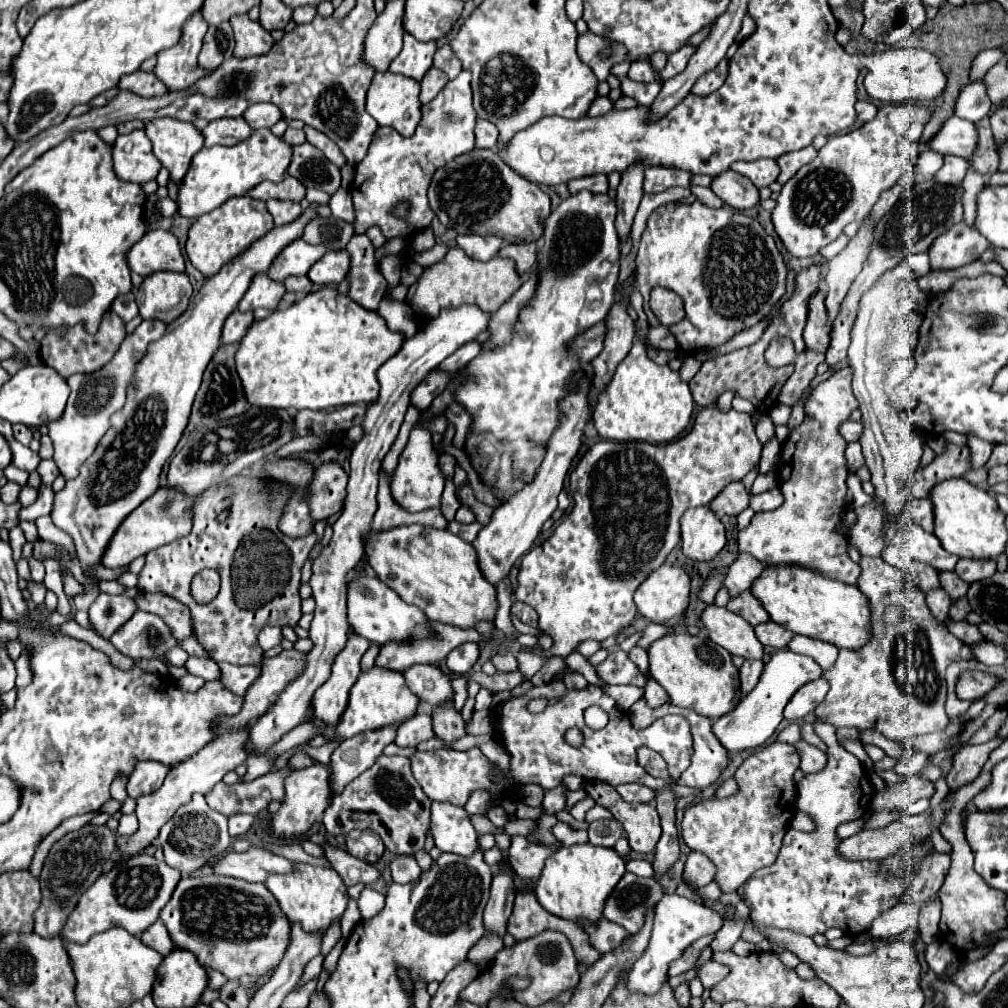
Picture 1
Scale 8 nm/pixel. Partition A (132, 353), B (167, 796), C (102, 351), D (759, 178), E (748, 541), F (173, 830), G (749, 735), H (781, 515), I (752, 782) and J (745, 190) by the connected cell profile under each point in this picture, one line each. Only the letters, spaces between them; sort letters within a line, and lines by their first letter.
A
B
C
D
E H
F
G
I
J

